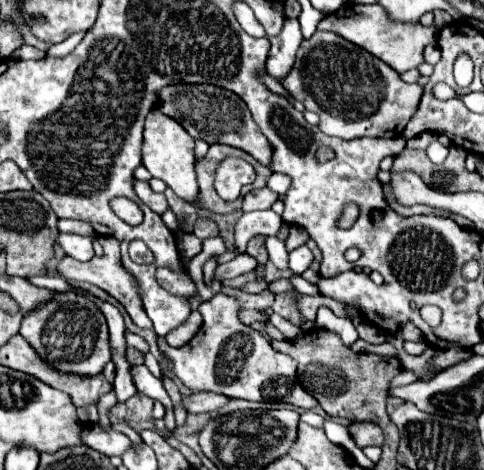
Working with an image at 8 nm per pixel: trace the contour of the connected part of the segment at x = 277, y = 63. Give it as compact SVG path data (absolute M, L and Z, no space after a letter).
M286 18L284 30L272 38L266 72L272 78L276 78L278 82L282 82L284 76L288 76L288 70L292 70L292 64L296 60L296 52L298 52L300 44L302 44L302 32L300 32L298 20Z

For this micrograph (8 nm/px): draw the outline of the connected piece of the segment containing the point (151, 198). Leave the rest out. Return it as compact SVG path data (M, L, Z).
M136 180L136 182L134 182L134 190L136 190L138 198L140 198L150 210L154 210L156 214L162 216L162 214L168 210L168 202L166 202L164 194L156 194L156 192L152 192L150 186L148 186L148 182L140 182L140 180Z

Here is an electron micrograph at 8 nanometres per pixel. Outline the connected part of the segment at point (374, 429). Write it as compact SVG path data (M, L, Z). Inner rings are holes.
M362 422L362 424L350 424L350 434L356 442L356 446L364 448L364 446L382 446L384 444L384 432L378 424L368 424L368 422Z

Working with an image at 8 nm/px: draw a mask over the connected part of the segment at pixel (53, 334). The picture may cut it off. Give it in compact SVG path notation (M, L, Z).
M74 292L58 294L50 304L44 304L42 308L30 312L22 320L20 334L46 364L56 368L56 372L96 376L110 362L108 326L104 316L92 302Z

